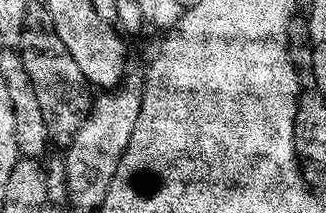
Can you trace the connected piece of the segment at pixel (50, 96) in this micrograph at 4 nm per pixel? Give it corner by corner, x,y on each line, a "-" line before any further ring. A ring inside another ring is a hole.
36,26
25,29
18,43
18,53
26,68
26,76
30,76
30,84
34,84
34,92
38,95
38,108
42,108
42,117
46,120
48,137
53,143
67,144
82,128
94,101
93,91
86,76
82,76
82,68
74,61
74,56
66,52
66,44
58,40
51,28

